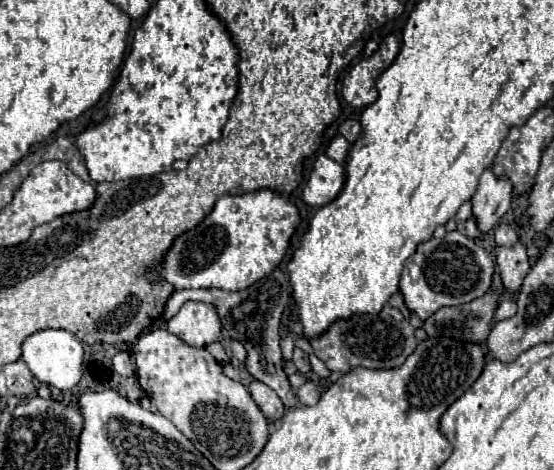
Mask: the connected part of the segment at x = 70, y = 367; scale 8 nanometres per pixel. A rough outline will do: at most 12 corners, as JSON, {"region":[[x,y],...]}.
{"region":[[64,329],[22,343],[40,383],[60,391],[82,377],[82,343]]}

